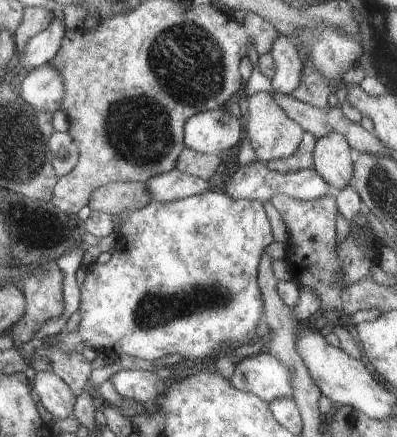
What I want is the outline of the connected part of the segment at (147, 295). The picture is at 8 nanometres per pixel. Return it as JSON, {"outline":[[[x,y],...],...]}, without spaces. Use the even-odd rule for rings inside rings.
{"outline":[[[221,188],[206,191],[205,194],[197,194],[174,202],[161,203],[150,202],[144,208],[123,209],[118,216],[113,216],[115,224],[121,222],[118,233],[118,245],[111,250],[112,259],[106,263],[97,262],[88,267],[86,279],[82,285],[82,308],[79,312],[82,316],[81,326],[69,333],[63,331],[55,335],[59,347],[66,354],[82,354],[86,348],[97,349],[108,356],[127,355],[143,360],[154,361],[160,357],[178,353],[184,359],[190,359],[194,363],[201,361],[203,357],[220,356],[233,350],[235,347],[252,343],[258,339],[257,326],[265,319],[265,297],[260,287],[260,264],[262,255],[268,245],[273,243],[273,234],[270,221],[264,210],[262,202],[257,200],[236,200],[228,196]],[[224,341],[230,341],[230,345],[221,348]]]}

